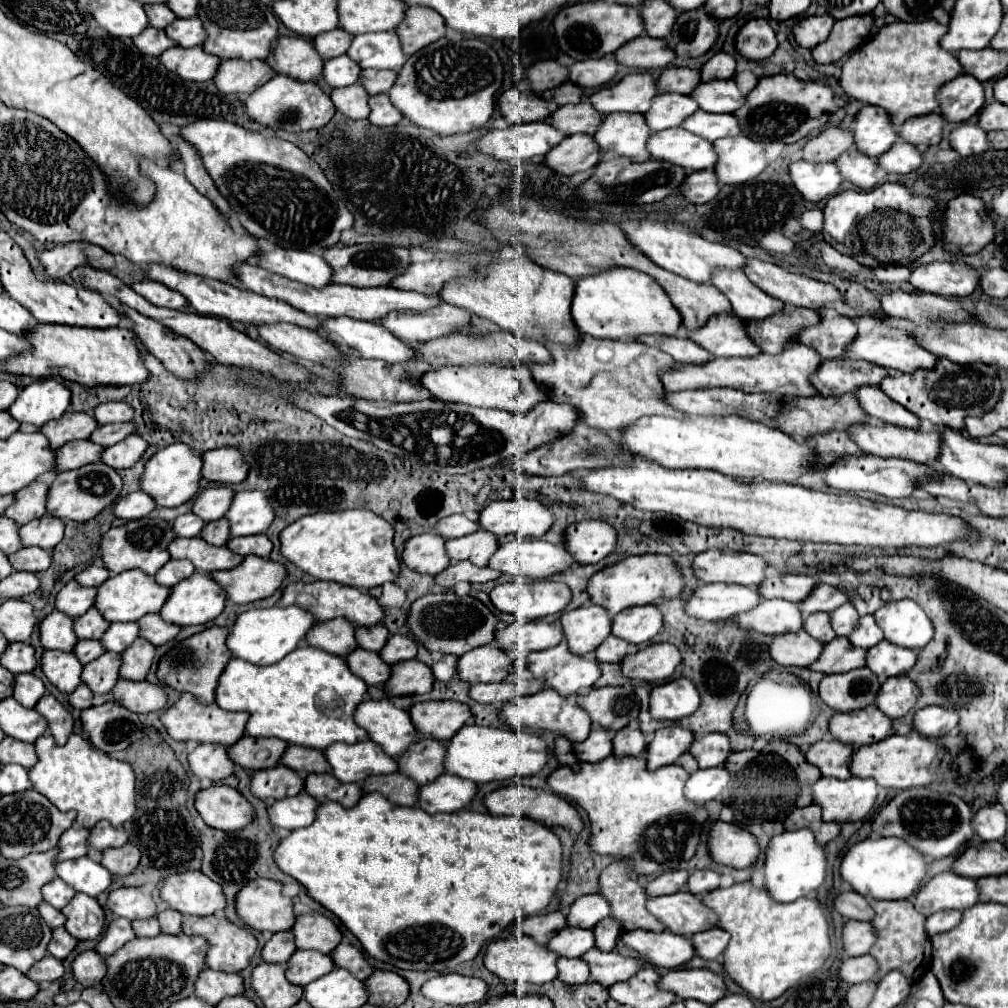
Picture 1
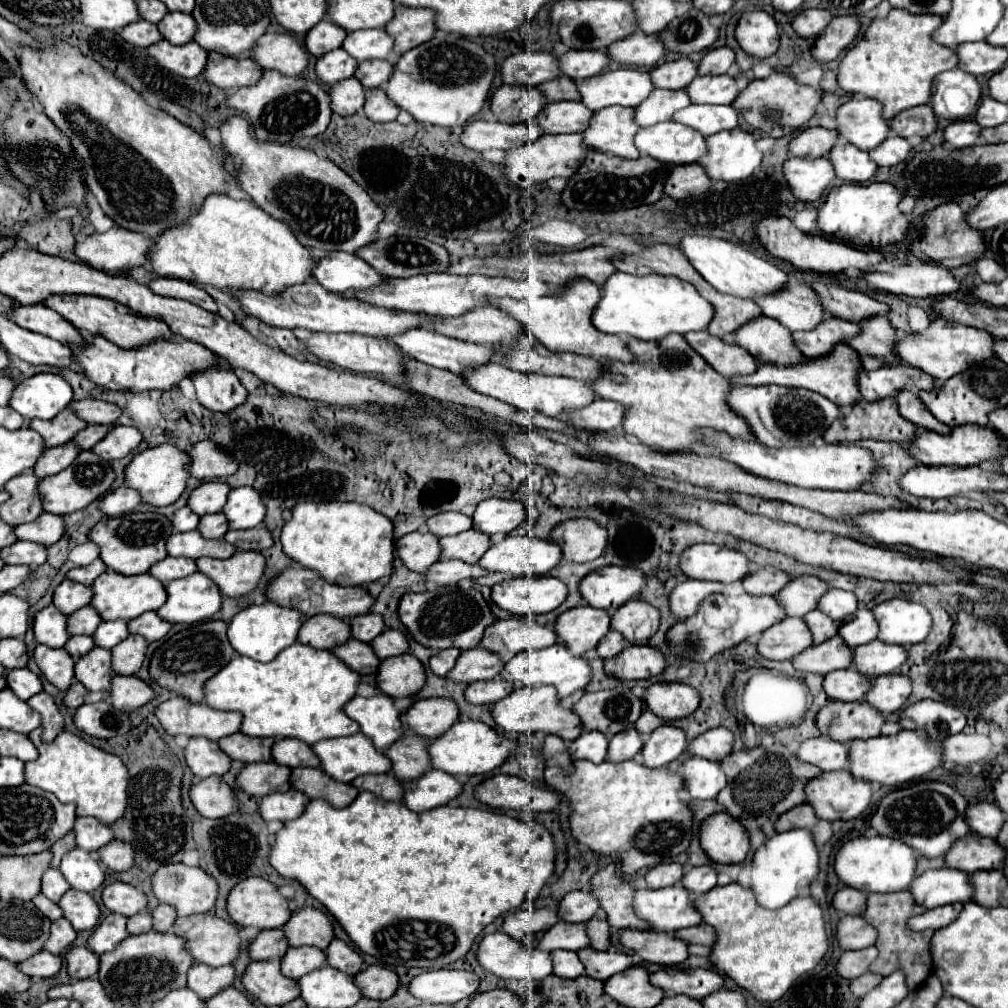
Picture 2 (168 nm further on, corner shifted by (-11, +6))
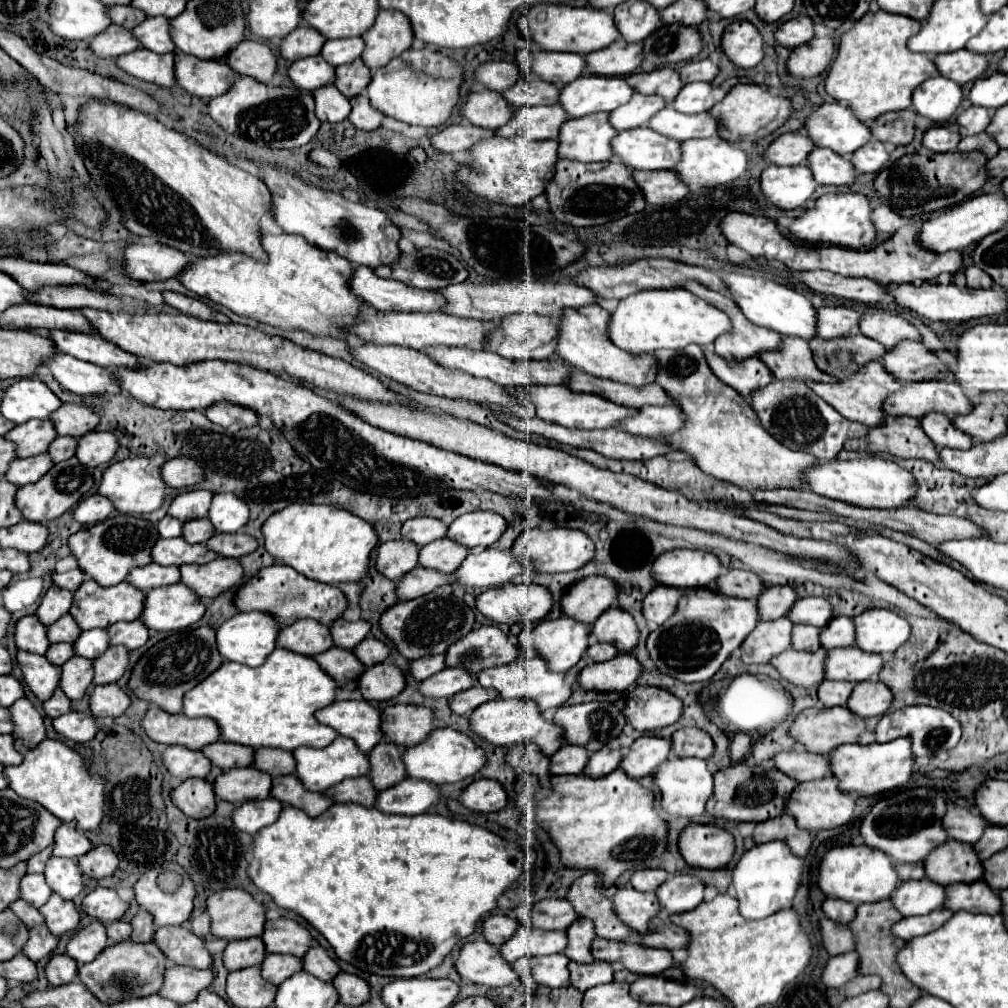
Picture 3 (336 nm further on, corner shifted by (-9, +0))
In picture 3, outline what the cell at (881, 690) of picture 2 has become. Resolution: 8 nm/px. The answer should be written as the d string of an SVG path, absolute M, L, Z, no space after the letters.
M862 681L862 683L854 685L846 707L866 719L866 717L884 715L886 709L890 707L890 703L892 703L892 691L884 683Z

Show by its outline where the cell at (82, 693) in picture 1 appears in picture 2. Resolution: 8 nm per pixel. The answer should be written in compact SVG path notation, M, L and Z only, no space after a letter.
M74 681L72 687L66 691L66 697L64 697L66 707L70 707L70 709L80 707L80 705L84 703L84 695L86 695L86 693L88 693L88 689L84 689L84 685L80 685L78 681Z

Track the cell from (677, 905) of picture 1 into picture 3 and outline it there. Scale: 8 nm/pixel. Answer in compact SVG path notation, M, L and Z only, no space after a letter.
M620 887L612 899L614 913L634 931L648 931L648 919L660 911L654 893L640 893L634 887Z

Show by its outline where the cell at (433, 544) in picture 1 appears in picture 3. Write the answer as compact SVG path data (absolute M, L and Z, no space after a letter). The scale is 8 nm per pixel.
M408 539L388 541L378 547L376 569L384 577L398 581L418 565L418 545Z

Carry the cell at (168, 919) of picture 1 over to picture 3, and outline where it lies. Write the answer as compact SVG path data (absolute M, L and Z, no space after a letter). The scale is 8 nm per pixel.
M140 909L132 921L132 935L130 935L130 941L134 943L148 943L152 941L152 935L154 935L154 923L152 923L152 915L148 915L144 909Z

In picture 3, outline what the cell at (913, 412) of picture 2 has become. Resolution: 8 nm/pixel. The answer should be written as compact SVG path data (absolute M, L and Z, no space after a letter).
M928 413L920 419L926 435L936 443L936 447L950 447L950 449L966 449L974 445L974 439L964 431L956 429L952 419L944 413Z

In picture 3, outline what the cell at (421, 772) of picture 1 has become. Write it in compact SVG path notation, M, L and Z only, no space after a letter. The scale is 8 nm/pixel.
M380 741L368 753L370 771L368 771L366 777L370 779L370 783L374 783L374 787L378 791L382 791L386 787L392 787L402 777L406 777L400 753L402 753L400 747L396 747L394 743L386 743L386 741Z

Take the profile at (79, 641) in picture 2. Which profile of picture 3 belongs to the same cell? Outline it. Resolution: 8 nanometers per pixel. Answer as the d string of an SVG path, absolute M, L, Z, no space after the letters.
M54 643L54 645L50 645L48 651L46 651L46 659L48 659L52 665L56 665L56 667L64 665L72 655L74 655L74 653L72 653L72 645L70 645L70 643Z

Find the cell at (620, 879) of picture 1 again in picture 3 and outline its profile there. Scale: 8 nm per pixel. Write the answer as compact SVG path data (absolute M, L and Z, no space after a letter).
M592 871L578 877L572 883L572 887L566 895L566 901L572 903L574 911L580 917L588 917L594 921L596 937L612 939L612 941L628 941L630 929L616 917L616 913L612 911L610 899L606 899L594 887L594 881L596 881L596 873L592 873Z

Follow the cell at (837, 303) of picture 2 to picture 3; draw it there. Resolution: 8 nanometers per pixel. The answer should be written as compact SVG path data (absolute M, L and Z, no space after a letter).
M874 309L872 313L864 313L860 323L860 333L894 349L902 341L922 341L918 329L910 325L906 319L892 315L882 309Z

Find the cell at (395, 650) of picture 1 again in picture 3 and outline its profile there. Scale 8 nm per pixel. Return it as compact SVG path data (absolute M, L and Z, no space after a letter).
M366 637L362 643L358 643L358 647L354 649L354 655L360 663L364 663L366 667L372 667L376 663L382 663L386 661L388 657L388 647L378 641L378 639L372 639L372 637Z

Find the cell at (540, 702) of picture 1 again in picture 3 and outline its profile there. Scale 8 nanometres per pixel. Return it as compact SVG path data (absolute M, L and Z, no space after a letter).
M496 699L490 703L482 703L470 715L470 729L484 741L510 747L510 745L536 745L544 755L554 755L562 747L562 729L554 723L546 723L540 717L538 707L532 701L522 699Z

